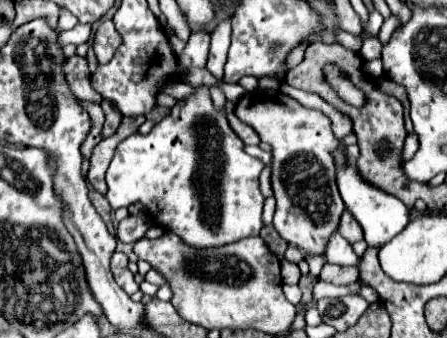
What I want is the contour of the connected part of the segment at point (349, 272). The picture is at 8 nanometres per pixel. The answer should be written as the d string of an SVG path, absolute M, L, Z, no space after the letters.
M324 264L320 276L322 276L322 280L332 282L332 284L352 284L358 280L358 268L356 266Z

